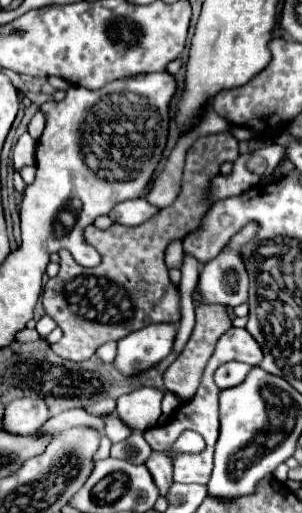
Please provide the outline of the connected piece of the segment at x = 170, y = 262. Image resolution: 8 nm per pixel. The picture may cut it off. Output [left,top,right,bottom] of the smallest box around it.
[166,241,184,269]

